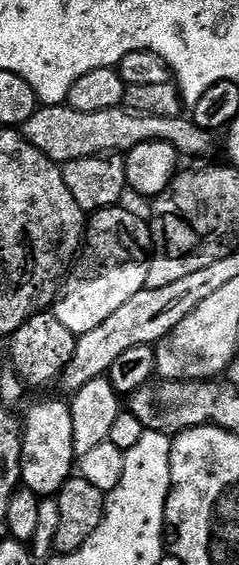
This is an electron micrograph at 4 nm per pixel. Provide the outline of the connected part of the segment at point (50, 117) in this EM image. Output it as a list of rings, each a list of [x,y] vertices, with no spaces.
[[[64,104],[42,106],[24,123],[21,131],[37,149],[60,165],[82,157],[110,153],[128,153],[135,146],[149,141],[172,143],[178,154],[203,155],[210,151],[214,136],[202,130],[192,118],[180,115],[165,118],[159,115],[136,114],[124,108],[101,110],[98,113],[81,113]]]

